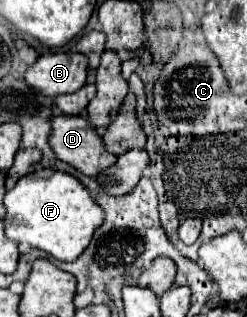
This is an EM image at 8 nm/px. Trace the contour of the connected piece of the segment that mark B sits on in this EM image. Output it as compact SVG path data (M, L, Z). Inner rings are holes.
M49 52L25 72L25 82L45 96L71 94L85 86L87 58L79 52Z

